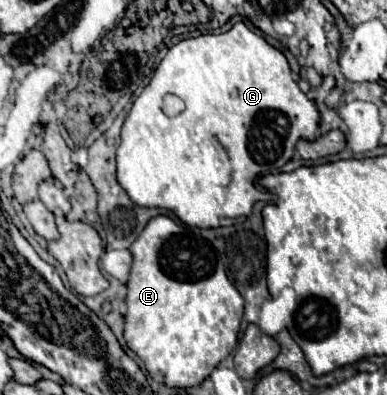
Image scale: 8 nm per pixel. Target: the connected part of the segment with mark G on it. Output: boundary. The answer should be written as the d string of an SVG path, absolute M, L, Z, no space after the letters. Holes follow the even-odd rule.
M235 23L231 31L227 33L217 33L217 35L199 35L199 37L191 37L185 39L177 45L173 45L169 49L169 53L163 57L163 61L159 63L159 67L155 69L151 83L143 89L143 93L135 99L123 129L121 129L121 145L117 149L117 181L119 185L127 191L127 195L133 199L133 203L137 203L139 207L161 207L161 209L169 209L173 211L185 225L189 227L199 227L199 229L217 228L226 225L228 222L237 223L245 220L253 205L257 201L269 201L271 193L263 193L261 189L257 189L257 179L271 173L271 169L285 165L293 153L295 153L295 143L299 139L309 139L313 141L317 137L319 131L319 111L315 107L315 103L299 89L299 85L293 81L291 77L291 69L287 63L287 57L275 49L273 45L269 45L261 35L257 35L255 31L251 31L245 23ZM167 93L175 93L177 97L181 97L185 101L185 111L179 113L177 117L167 117L163 113L163 97Z

